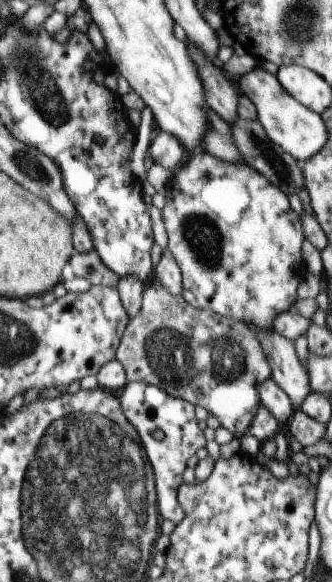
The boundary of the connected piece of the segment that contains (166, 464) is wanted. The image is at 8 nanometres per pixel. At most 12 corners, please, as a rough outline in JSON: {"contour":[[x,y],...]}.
{"contour":[[157,386],[119,393],[155,468],[159,513],[177,525],[185,462],[205,447],[193,405]]}

